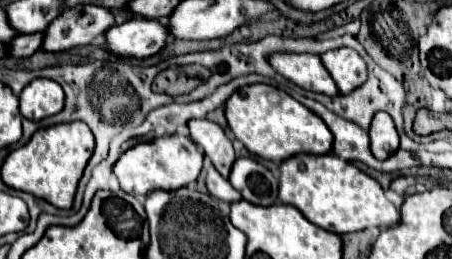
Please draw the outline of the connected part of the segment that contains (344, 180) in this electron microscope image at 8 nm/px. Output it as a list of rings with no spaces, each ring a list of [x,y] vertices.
[[[332,153],[296,155],[282,161],[278,199],[300,209],[310,223],[336,235],[362,231],[366,227],[392,227],[400,219],[400,211],[384,197],[378,181]]]

